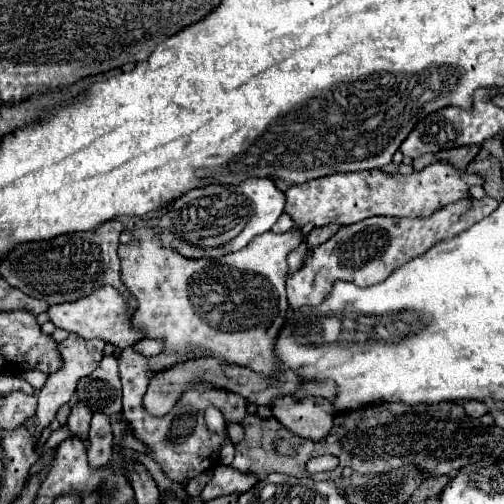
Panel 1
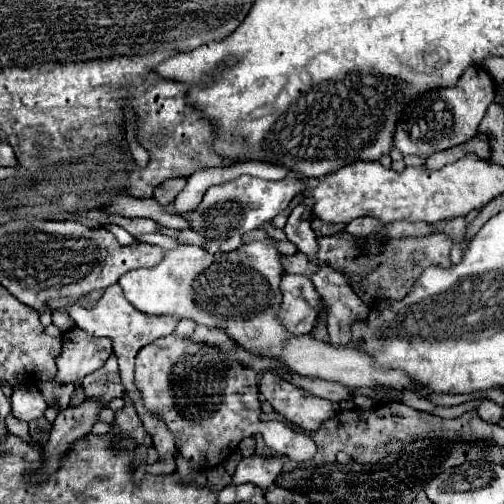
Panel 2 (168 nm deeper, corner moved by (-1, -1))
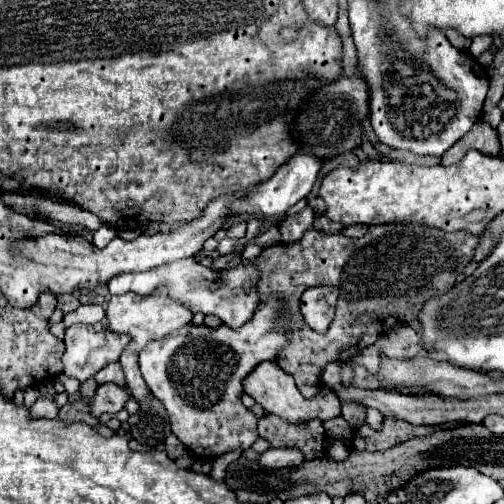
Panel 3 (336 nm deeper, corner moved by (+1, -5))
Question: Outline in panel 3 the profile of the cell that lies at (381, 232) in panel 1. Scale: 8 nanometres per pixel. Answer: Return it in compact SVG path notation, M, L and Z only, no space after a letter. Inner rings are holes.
M272 294L268 302L260 304L254 318L238 330L228 326L210 330L206 326L188 324L188 332L154 340L140 352L140 370L146 386L152 396L164 404L172 434L176 434L196 458L212 460L232 450L246 450L256 442L258 418L242 404L242 380L260 362L278 358L278 352L290 342L290 320L282 316L286 310L282 296Z

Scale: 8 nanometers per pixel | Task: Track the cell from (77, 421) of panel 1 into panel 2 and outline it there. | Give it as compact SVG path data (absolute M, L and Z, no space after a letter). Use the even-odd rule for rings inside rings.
M112 354L102 368L88 374L88 378L82 380L82 386L86 388L86 398L96 398L102 404L108 404L112 398L122 398L124 386L120 382L116 356Z

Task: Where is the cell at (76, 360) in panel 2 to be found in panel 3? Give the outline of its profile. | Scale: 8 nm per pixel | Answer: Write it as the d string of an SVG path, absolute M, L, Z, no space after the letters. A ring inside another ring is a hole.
M104 322L98 324L74 324L66 330L64 336L64 344L66 344L66 352L62 356L62 364L64 364L64 374L68 378L76 378L76 380L88 380L92 378L98 370L102 370L104 366L108 366L110 362L116 362L122 354L122 350L128 344L128 336L124 334L112 334Z

